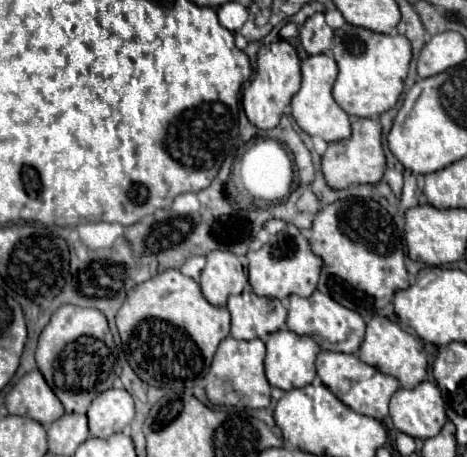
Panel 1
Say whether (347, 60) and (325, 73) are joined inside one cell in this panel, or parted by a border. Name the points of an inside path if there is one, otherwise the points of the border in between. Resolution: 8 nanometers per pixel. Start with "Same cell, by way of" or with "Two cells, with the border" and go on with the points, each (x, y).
Two cells, with the border (330, 54), (338, 65), (338, 75), (332, 88), (332, 94), (334, 100), (342, 107), (342, 110), (351, 117)

